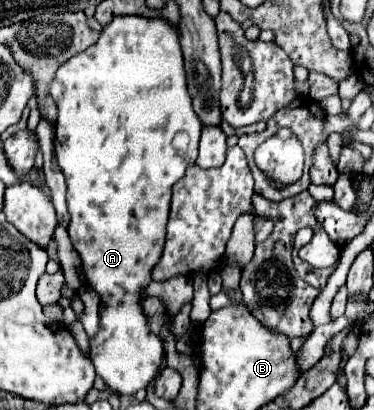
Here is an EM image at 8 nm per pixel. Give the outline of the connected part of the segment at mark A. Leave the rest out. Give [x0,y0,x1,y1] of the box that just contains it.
[49,16,200,394]

